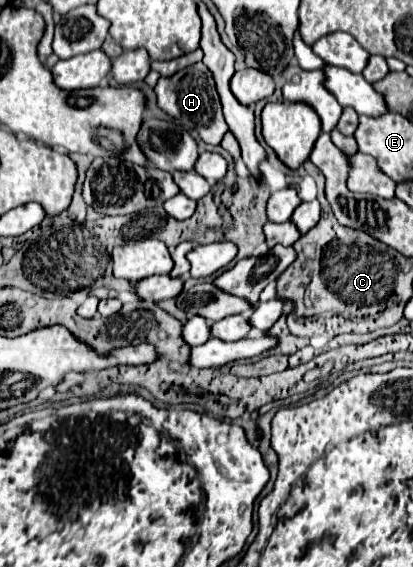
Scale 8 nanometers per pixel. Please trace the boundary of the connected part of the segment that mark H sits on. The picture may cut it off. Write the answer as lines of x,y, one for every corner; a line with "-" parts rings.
195,50
191,54
175,58
175,60
151,62
151,68
157,70
161,76
171,76
171,78
159,78
159,82
155,86
155,94
157,94
157,104
159,104
159,108
163,112
167,112
169,116
173,116
181,126
185,126
189,130
197,130
197,134
201,136
201,140
205,144
217,146
223,140
223,136
229,132
229,126
227,126
227,122
225,122
225,118
221,114
219,94
215,90
213,76
209,72
209,68
203,62
199,62
201,58
203,58
203,52

